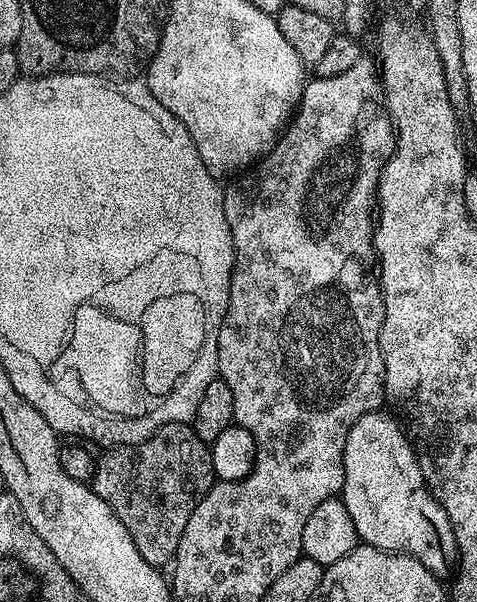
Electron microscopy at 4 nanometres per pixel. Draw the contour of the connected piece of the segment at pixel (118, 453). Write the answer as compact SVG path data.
M187 422L166 424L144 442L120 444L103 452L106 453L99 455L94 465L92 487L95 494L104 498L116 518L124 522L128 534L132 534L132 542L136 542L136 550L144 554L144 562L155 566L169 565L180 546L192 510L216 482L209 444L199 438L193 423Z

